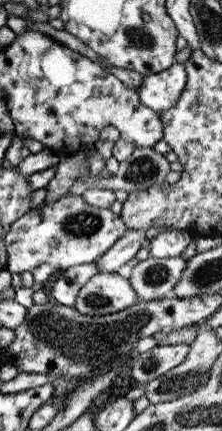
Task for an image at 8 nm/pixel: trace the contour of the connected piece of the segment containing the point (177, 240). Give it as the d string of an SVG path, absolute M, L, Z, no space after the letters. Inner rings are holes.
M166 229L147 241L148 255L156 258L182 255L185 247L192 243L194 238L186 230Z

